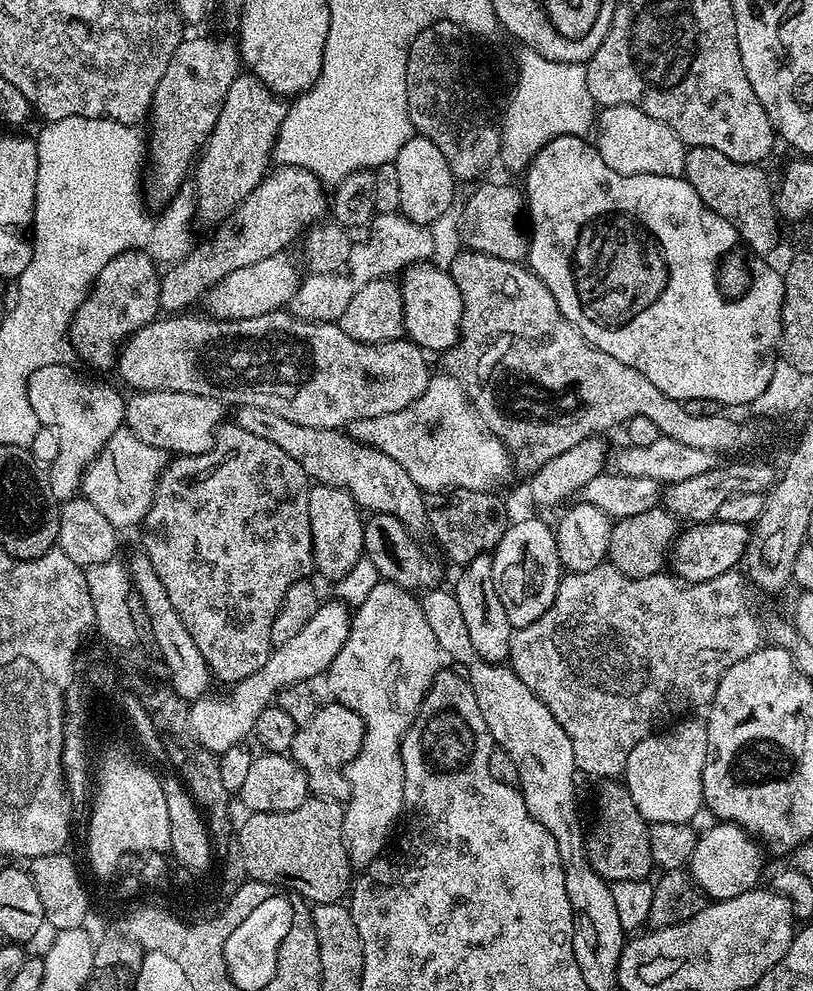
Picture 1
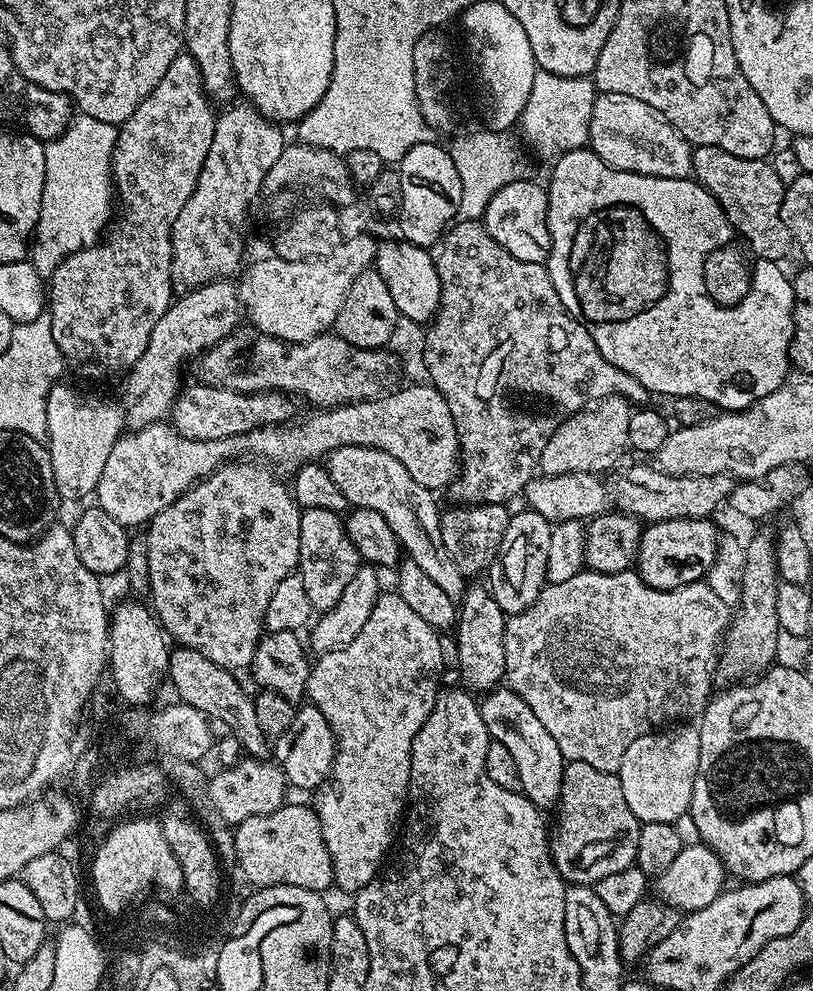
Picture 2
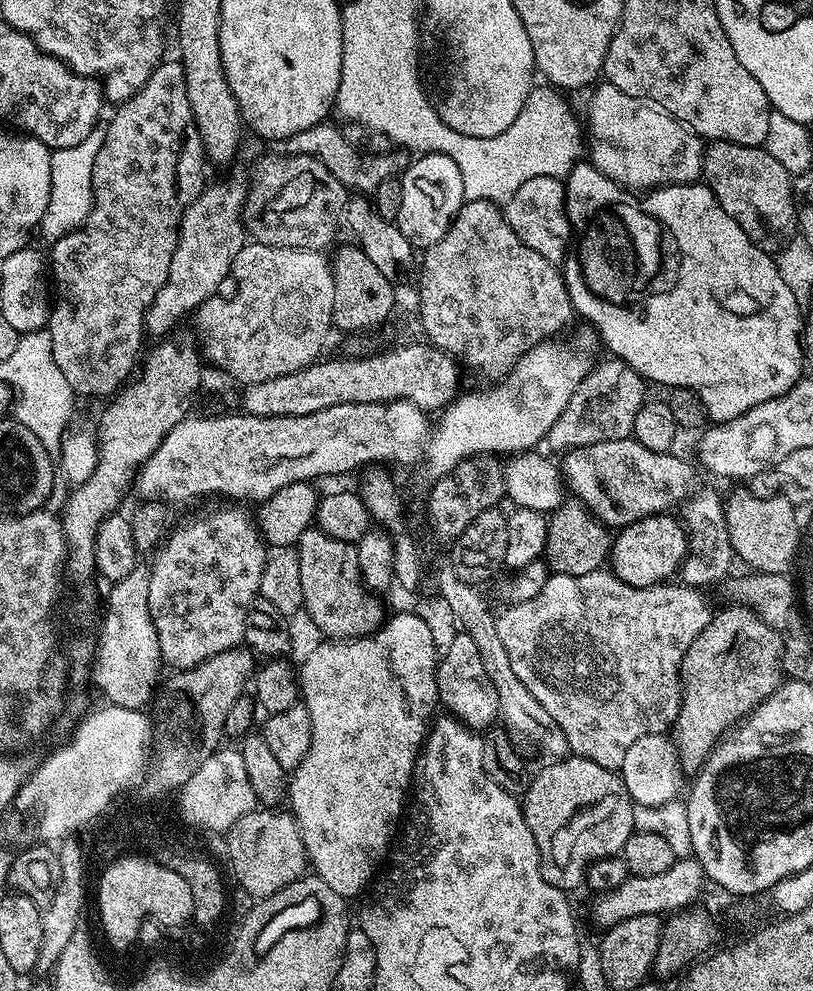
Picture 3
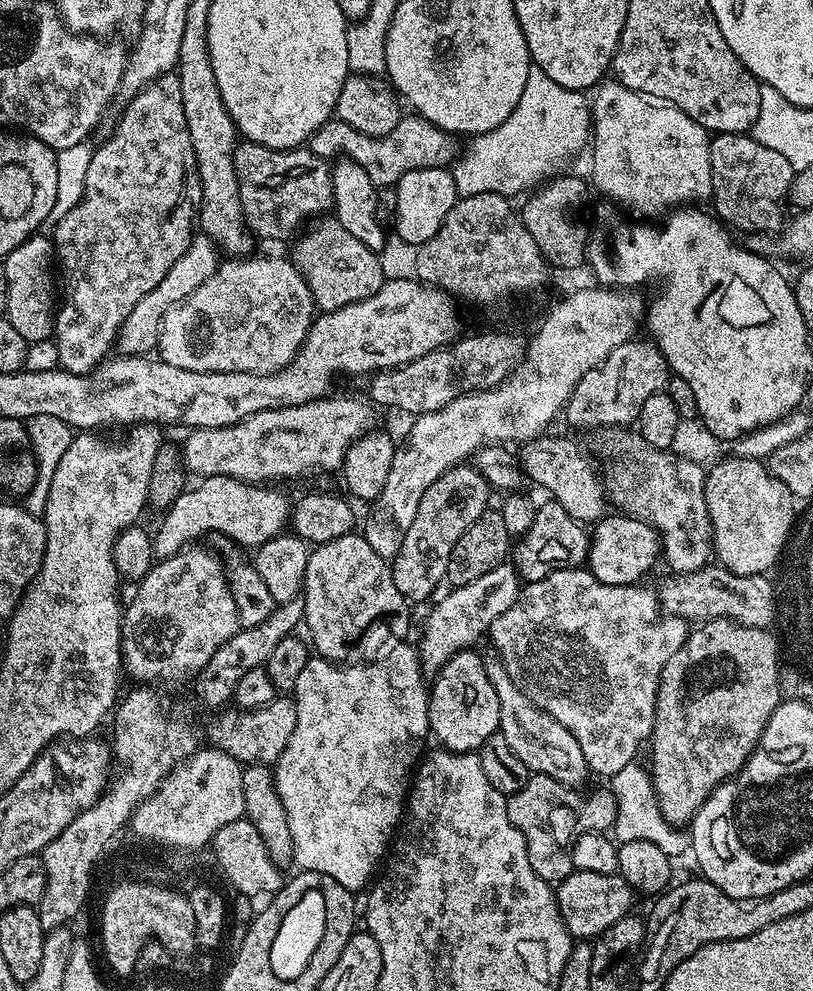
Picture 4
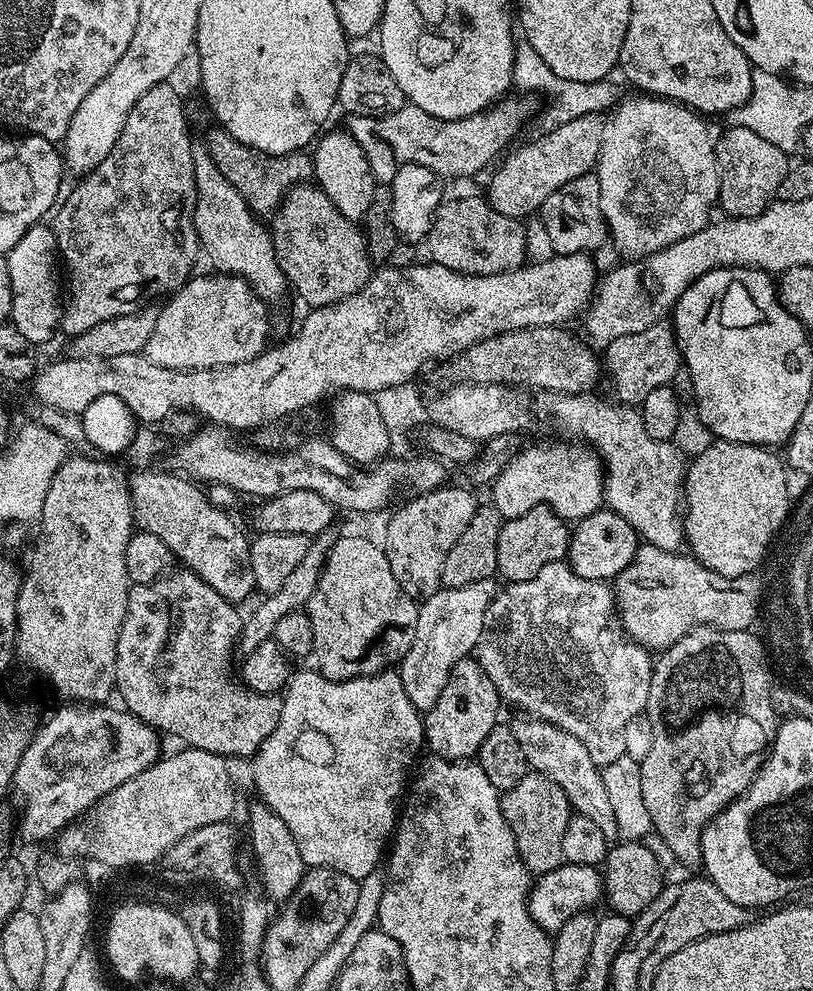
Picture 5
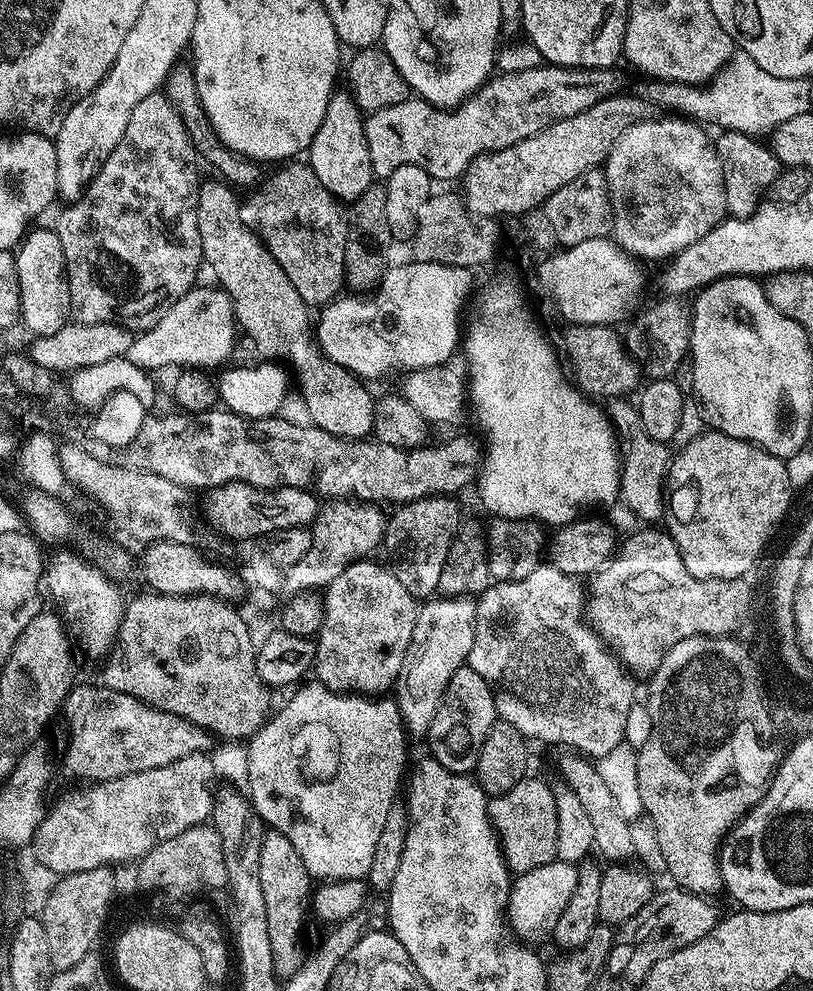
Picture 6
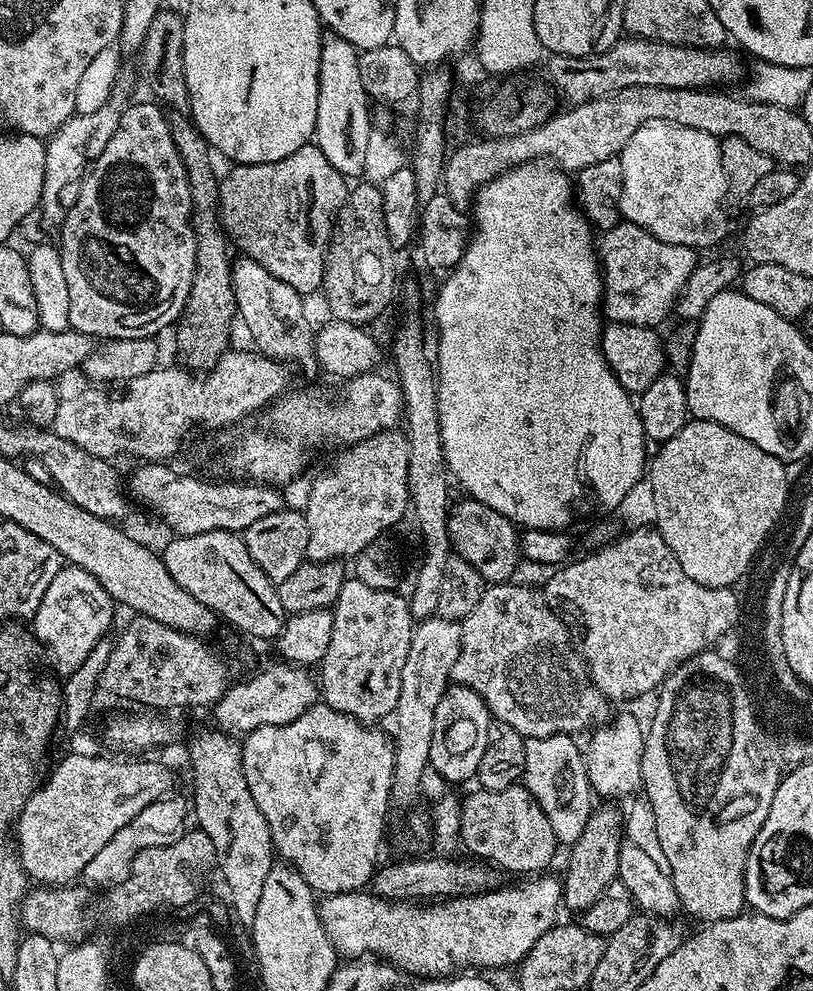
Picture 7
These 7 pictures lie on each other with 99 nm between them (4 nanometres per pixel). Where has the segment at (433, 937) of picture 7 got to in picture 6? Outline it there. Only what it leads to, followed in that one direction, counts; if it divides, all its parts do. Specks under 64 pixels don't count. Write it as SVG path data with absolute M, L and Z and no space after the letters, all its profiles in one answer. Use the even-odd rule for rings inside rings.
M554 859L549 862L546 866L538 866L534 870L529 872L521 872L511 881L510 887L508 889L508 906L506 909L506 924L509 929L512 928L517 932L519 939L524 942L532 942L528 940L540 940L545 936L545 938L551 937L552 931L554 930L554 925L558 923L558 918L562 918L562 910L566 910L566 902L570 902L570 894L574 894L574 886L578 882L578 874L576 873L577 865L566 862L565 860Z

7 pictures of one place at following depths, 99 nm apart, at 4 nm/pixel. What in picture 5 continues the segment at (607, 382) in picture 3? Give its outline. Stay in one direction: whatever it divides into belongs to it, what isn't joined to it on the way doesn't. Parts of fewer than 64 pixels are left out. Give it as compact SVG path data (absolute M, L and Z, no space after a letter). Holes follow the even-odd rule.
M661 322L646 326L646 330L638 330L638 334L622 334L622 338L614 338L614 342L603 349L602 364L606 376L612 379L612 392L617 397L612 396L621 405L639 406L650 390L671 385L676 371L681 371L682 357L673 325Z

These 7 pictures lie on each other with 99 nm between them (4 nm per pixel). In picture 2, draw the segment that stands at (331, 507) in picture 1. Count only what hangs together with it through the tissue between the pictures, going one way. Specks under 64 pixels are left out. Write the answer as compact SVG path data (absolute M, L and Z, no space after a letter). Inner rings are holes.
M318 508L301 511L298 575L306 585L306 594L317 613L326 613L335 606L361 563L358 550L354 542L350 542L350 534L344 528L341 513Z

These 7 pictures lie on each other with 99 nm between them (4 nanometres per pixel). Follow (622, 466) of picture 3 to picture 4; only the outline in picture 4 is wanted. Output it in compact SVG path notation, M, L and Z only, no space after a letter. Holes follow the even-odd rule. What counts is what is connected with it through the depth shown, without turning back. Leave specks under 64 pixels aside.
M545 434L528 440L517 451L521 471L548 490L548 494L559 502L564 510L583 524L594 524L605 515L606 496L595 460L576 442L562 436Z

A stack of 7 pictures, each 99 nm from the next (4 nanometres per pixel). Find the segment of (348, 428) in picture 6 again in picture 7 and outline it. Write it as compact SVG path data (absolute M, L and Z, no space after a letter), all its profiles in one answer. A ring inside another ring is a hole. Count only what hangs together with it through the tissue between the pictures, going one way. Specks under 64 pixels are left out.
M240 258L231 265L233 292L236 299L236 311L238 320L248 327L248 332L252 335L252 340L257 344L255 346L261 353L271 357L274 360L290 362L297 360L298 363L304 364L313 359L314 356L314 328L308 325L308 316L304 313L304 304L301 293L294 290L294 286L290 286L286 282L282 282L282 278L274 278L274 274L270 274L270 270L266 270L266 266L258 266L258 262L247 258Z

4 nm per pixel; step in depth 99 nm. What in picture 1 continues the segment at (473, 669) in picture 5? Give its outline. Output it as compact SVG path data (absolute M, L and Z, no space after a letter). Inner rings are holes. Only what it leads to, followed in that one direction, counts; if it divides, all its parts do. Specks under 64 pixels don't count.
M491 555L479 556L459 569L460 577L456 580L454 593L462 608L463 621L470 634L471 645L485 664L503 665L509 659L512 650L512 633L514 631L506 610L502 610L502 598L494 590Z

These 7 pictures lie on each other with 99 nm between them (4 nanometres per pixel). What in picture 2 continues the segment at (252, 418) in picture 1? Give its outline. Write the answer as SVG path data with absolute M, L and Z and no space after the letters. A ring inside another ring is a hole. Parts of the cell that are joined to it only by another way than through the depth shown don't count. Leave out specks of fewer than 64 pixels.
M374 447L335 448L326 458L326 467L351 507L377 510L382 514L399 538L405 555L416 562L435 584L442 586L452 600L463 601L466 577L458 570L442 539L442 512L438 510L435 493L430 488L415 481L398 458Z

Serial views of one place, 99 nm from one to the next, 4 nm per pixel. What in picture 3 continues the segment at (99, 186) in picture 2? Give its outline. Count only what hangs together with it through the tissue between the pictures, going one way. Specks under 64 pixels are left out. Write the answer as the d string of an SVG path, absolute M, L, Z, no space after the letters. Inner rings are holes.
M98 126L78 142L78 146L57 148L52 152L50 166L50 202L48 210L41 218L38 232L48 242L62 238L68 232L80 227L92 209L92 175L94 174L94 158L98 158L98 150L102 150L104 128Z

